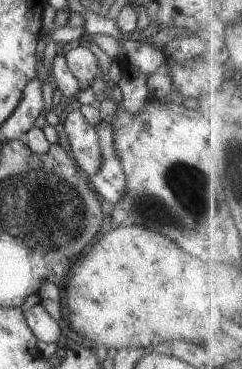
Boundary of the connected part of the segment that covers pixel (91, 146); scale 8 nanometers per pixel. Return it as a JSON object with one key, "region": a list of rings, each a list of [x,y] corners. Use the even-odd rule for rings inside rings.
{"region":[[[77,107],[69,109],[62,120],[76,166],[87,175],[94,174],[102,164],[102,154],[94,126],[87,122]]]}

